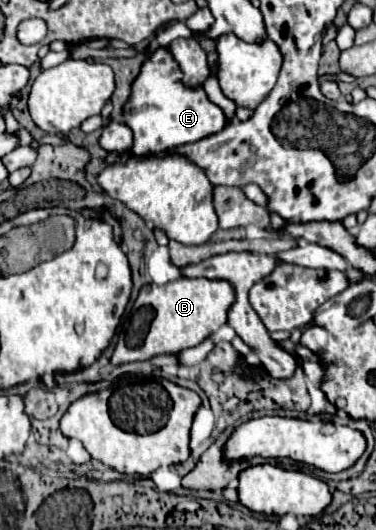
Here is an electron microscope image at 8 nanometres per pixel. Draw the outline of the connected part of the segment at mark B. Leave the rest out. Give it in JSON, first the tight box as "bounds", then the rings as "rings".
{"bounds":[111,278,235,364],"rings":[[[185,278],[167,282],[163,286],[145,284],[133,304],[129,316],[129,336],[137,344],[127,344],[125,336],[119,338],[111,364],[129,364],[137,360],[149,360],[159,354],[177,354],[185,348],[201,344],[207,336],[217,332],[227,322],[227,312],[235,302],[235,288],[227,280],[209,278]]]}

